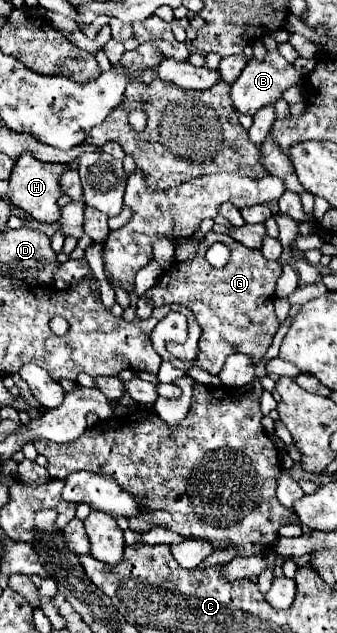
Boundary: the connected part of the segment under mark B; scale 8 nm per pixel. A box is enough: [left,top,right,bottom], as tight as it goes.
[232,51,300,115]

